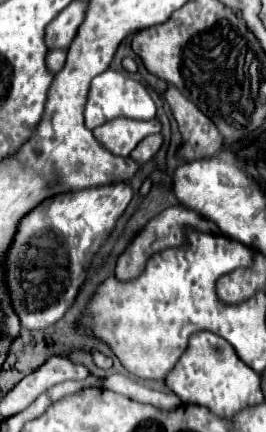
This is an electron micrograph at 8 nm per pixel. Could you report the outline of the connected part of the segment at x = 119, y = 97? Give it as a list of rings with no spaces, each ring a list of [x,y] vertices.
[[[108,69],[92,79],[88,101],[86,101],[84,109],[84,123],[88,129],[94,130],[96,127],[104,125],[106,121],[110,121],[112,117],[154,119],[154,115],[156,115],[156,103],[152,101],[150,93],[146,91],[146,87],[140,81],[126,79],[124,75],[120,75],[114,69]]]

